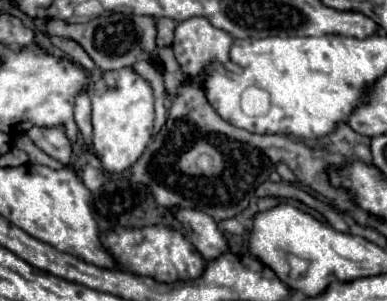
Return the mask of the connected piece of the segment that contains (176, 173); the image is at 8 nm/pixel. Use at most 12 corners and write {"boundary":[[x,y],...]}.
{"boundary":[[171,46],[173,106],[131,168],[165,208],[235,218],[287,164],[313,190],[325,168],[293,136],[223,122],[185,84]]}

